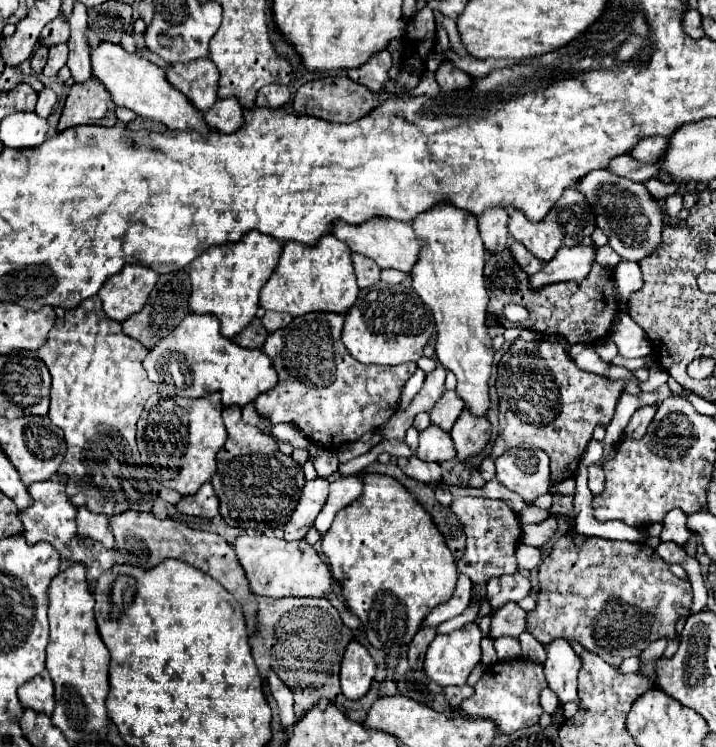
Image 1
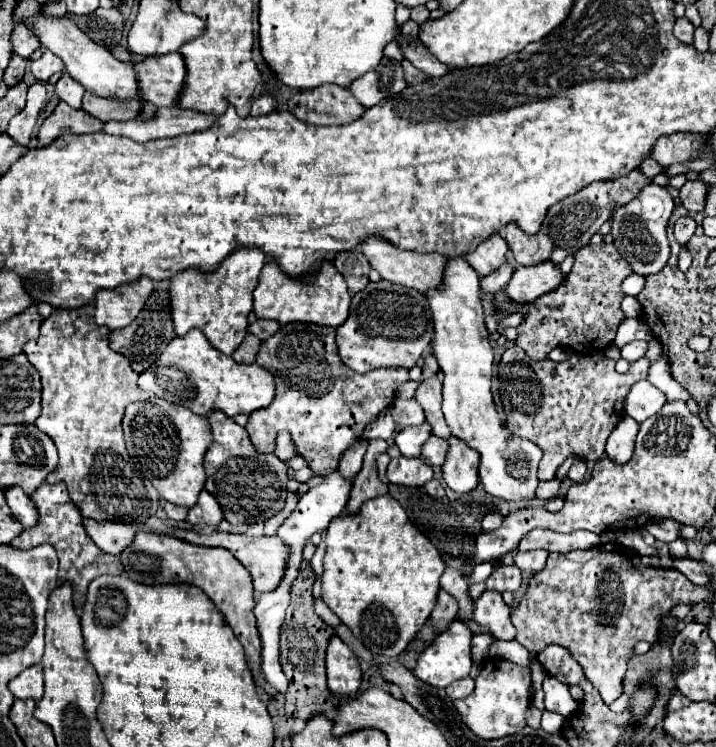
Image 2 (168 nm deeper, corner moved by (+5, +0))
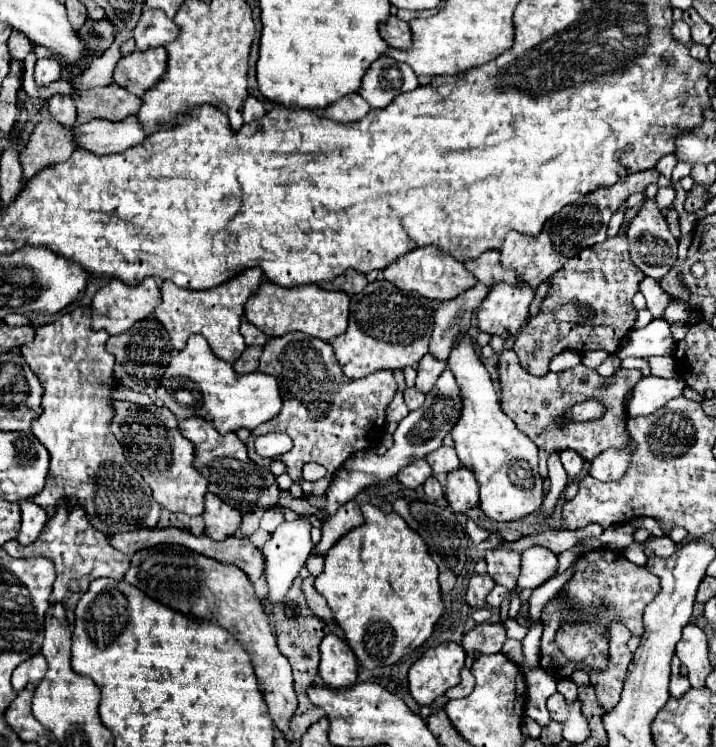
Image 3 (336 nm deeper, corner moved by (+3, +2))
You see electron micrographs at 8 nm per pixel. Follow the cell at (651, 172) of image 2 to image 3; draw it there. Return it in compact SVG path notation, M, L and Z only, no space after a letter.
M666 155L666 157L662 157L662 161L658 161L656 163L656 171L658 173L662 173L666 179L670 179L670 175L672 175L672 169L676 167L676 157L674 155Z

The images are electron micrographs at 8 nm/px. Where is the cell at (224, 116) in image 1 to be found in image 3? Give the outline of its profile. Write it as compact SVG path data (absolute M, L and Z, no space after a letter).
M130 115L122 121L96 119L84 125L74 127L78 147L90 149L92 153L122 153L134 145L146 141L146 133L136 115Z

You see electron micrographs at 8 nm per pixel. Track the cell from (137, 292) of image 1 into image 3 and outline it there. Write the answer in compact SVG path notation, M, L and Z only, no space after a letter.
M146 277L138 287L122 285L122 281L110 281L92 299L92 327L106 329L110 335L120 335L128 331L136 321L146 319L158 305L158 297L160 289L154 277Z

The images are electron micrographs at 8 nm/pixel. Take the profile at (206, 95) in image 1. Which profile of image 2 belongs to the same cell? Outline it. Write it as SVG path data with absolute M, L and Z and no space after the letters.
M180 53L146 57L134 63L136 79L140 83L140 99L156 107L172 107L178 101L186 67Z

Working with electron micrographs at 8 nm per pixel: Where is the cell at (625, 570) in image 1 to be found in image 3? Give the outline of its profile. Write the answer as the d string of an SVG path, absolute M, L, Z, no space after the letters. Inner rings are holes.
M596 551L594 561L604 567L602 571L594 569L590 575L586 573L584 559L576 559L574 563L574 575L572 579L558 591L558 599L572 609L576 623L564 623L556 631L556 645L564 653L568 661L590 665L592 669L604 671L610 661L610 639L608 639L608 627L612 623L622 623L630 629L632 635L642 637L644 635L644 607L654 601L654 597L660 593L660 579L652 575L646 567L638 567L620 555L614 555L610 551ZM624 567L624 569L620 569ZM614 569L616 571L610 571ZM620 569L620 571L618 571ZM588 575L588 577L586 577Z

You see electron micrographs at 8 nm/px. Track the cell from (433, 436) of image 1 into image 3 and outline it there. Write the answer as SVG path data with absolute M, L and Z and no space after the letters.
M442 445L436 451L432 451L430 455L426 455L426 461L430 463L434 475L446 475L448 471L452 471L452 469L456 469L460 465L456 449L446 447L446 445Z

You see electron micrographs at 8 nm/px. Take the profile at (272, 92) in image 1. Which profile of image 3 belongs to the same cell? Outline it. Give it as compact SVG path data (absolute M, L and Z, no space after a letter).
M248 97L246 99L246 103L244 103L244 121L246 123L264 117L264 113L266 113L266 107L264 107L262 99L258 99L258 97Z

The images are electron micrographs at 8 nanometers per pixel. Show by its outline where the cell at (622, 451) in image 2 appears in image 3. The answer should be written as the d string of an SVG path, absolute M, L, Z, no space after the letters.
M606 449L590 467L590 475L598 481L618 481L630 467L632 453L628 449Z

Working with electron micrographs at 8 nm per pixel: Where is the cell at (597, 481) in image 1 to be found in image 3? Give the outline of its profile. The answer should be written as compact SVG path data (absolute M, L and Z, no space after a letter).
M566 449L566 453L560 453L560 459L562 459L562 465L570 477L578 477L582 473L584 459L578 453L574 453L572 449Z

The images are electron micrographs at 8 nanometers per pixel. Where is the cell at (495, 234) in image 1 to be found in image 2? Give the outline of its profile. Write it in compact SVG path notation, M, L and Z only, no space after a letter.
M494 233L492 239L484 241L478 245L476 251L464 255L464 259L472 265L472 269L480 275L480 277L486 277L488 273L496 271L502 263L506 263L506 257L508 255L508 245L506 241Z

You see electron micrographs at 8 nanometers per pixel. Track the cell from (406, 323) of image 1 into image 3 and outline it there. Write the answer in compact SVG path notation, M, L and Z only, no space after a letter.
M380 277L350 299L348 329L330 343L346 377L362 379L380 369L404 369L416 365L428 353L432 327L434 309L426 297L420 297L418 293L402 293Z

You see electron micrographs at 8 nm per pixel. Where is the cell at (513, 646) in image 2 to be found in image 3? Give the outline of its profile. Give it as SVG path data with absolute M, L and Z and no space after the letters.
M532 667L526 671L526 685L528 685L528 701L526 701L526 715L536 719L542 727L550 721L546 699L556 691L556 679L546 675L542 669Z

